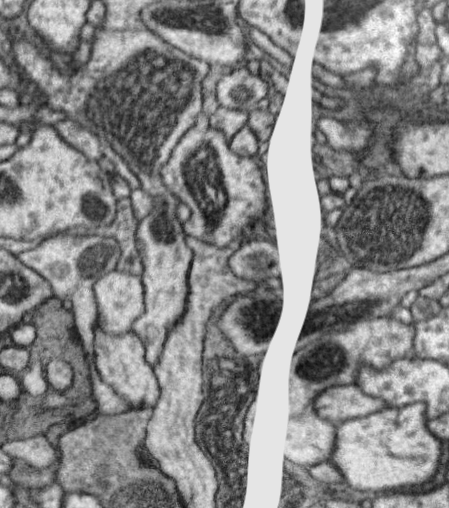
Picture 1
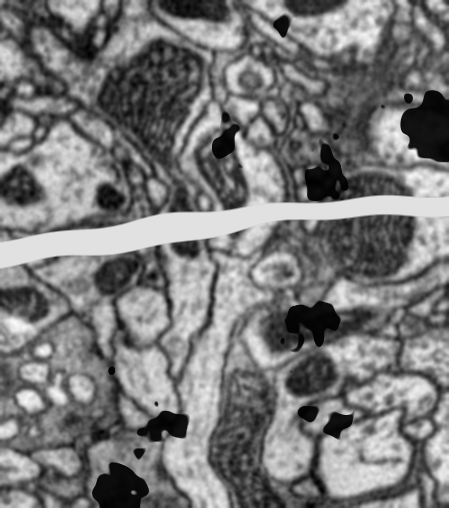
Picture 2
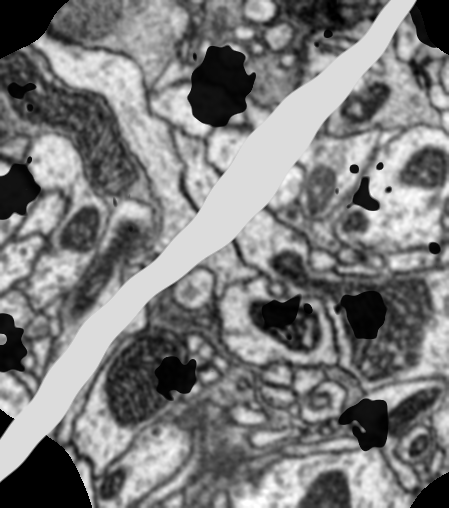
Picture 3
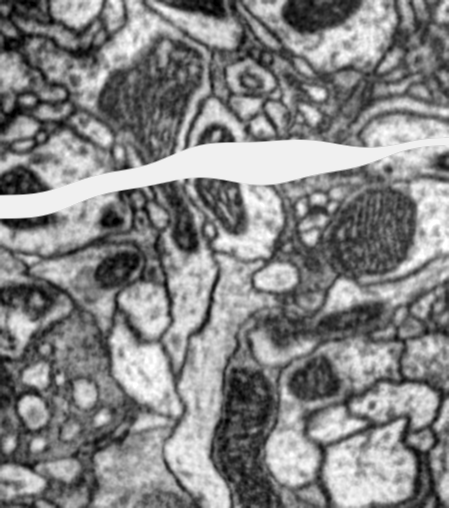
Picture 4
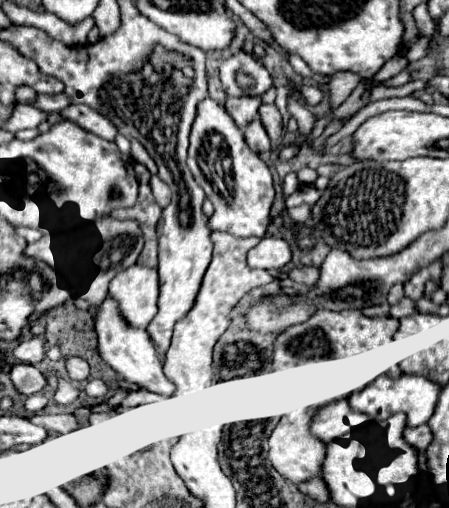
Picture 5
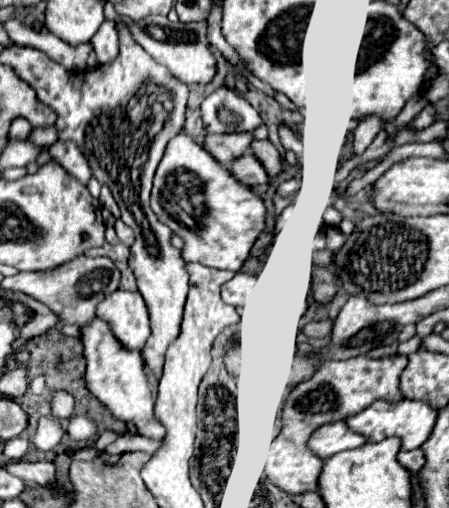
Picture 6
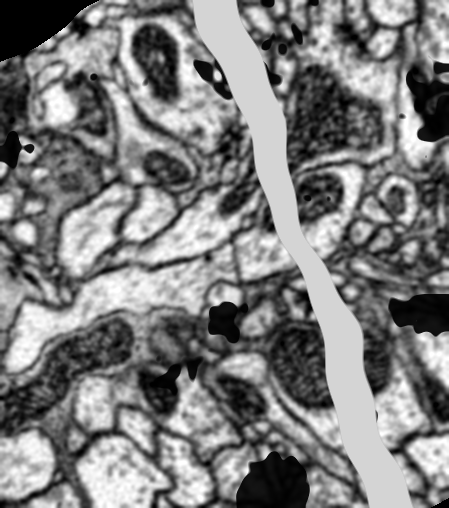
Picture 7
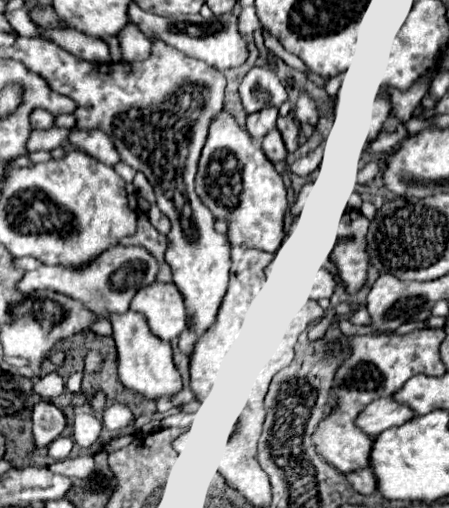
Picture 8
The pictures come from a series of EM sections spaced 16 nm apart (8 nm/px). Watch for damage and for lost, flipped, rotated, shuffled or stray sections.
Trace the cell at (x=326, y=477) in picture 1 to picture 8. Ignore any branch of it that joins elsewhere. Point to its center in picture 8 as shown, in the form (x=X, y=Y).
(x=363, y=481)

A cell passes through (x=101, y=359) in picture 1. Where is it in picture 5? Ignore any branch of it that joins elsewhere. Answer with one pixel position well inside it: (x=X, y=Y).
(x=129, y=353)

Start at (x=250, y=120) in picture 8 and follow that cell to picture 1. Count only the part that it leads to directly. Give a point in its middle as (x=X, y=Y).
(x=231, y=122)

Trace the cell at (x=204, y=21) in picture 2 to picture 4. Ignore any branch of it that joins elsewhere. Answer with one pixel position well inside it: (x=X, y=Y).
(x=207, y=15)

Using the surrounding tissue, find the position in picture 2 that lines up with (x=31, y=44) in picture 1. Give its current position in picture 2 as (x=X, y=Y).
(x=49, y=31)

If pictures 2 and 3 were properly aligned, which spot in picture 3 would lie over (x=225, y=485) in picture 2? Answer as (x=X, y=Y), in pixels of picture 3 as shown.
(x=74, y=87)

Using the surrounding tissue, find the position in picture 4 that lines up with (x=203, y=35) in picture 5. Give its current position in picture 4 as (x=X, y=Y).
(x=210, y=34)

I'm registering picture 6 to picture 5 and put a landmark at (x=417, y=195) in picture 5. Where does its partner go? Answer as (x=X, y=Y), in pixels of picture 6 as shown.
(x=439, y=254)

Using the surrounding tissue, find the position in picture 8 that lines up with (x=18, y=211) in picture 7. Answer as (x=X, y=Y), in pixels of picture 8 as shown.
(x=95, y=416)

